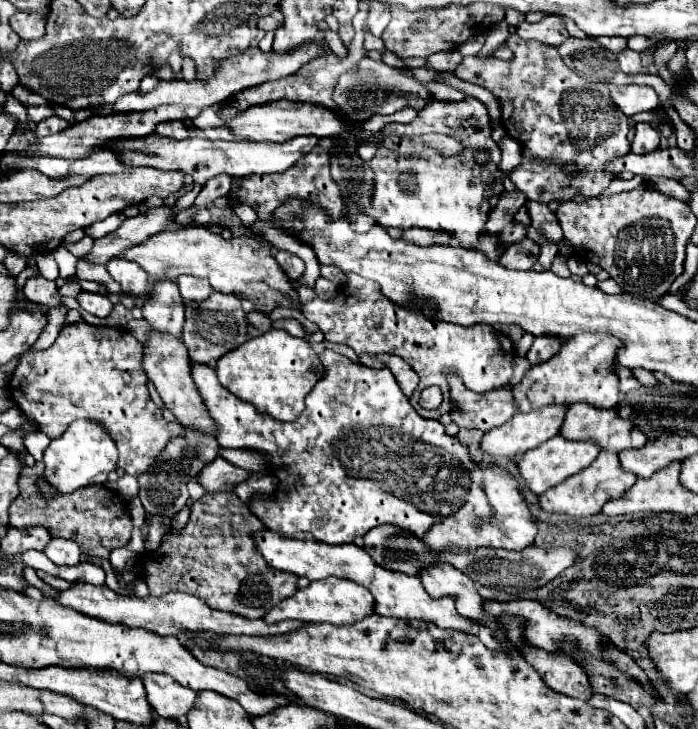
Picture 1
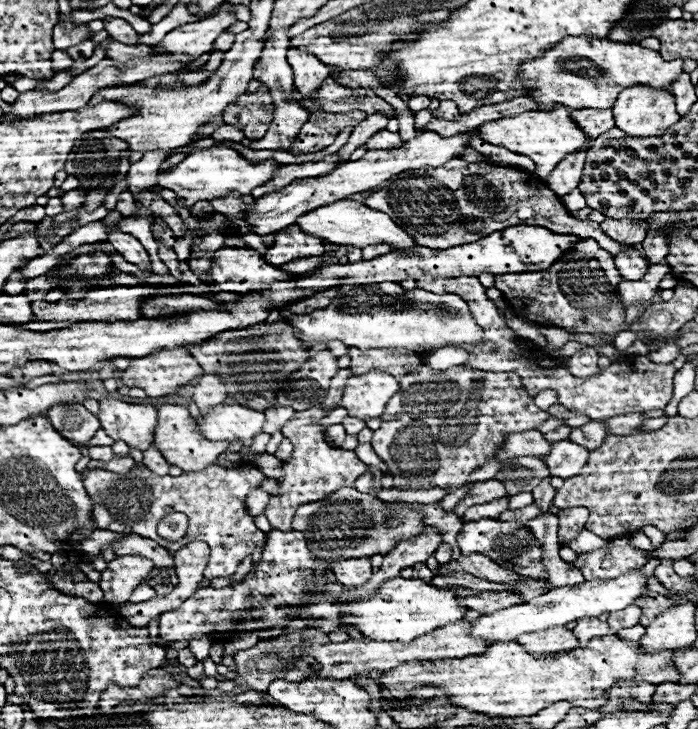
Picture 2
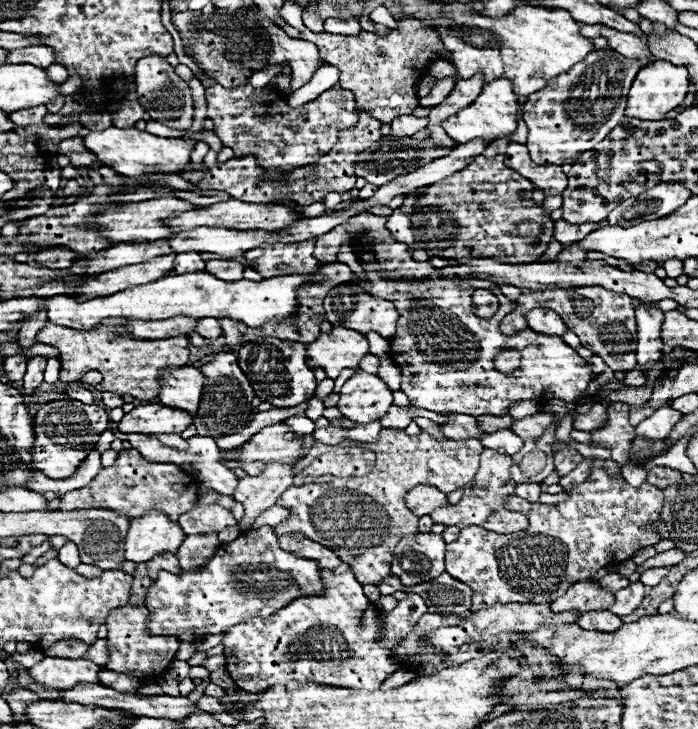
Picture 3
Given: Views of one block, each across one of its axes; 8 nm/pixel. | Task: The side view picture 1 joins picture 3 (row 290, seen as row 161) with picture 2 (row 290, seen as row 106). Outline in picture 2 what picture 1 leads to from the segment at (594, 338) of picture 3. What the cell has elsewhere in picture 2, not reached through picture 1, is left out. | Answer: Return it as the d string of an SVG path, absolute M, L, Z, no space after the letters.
M586 238L580 240L574 250L562 254L560 262L552 264L548 270L536 274L498 274L494 286L522 318L534 324L564 328L570 334L604 332L614 338L618 332L626 330L626 310L618 296L620 280L622 276L614 264L614 256L602 250L596 240Z

